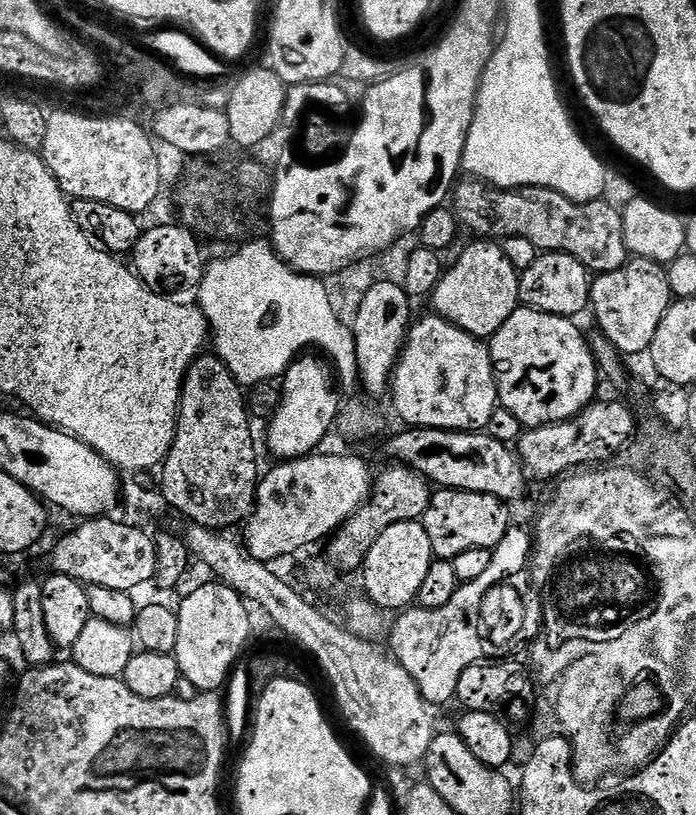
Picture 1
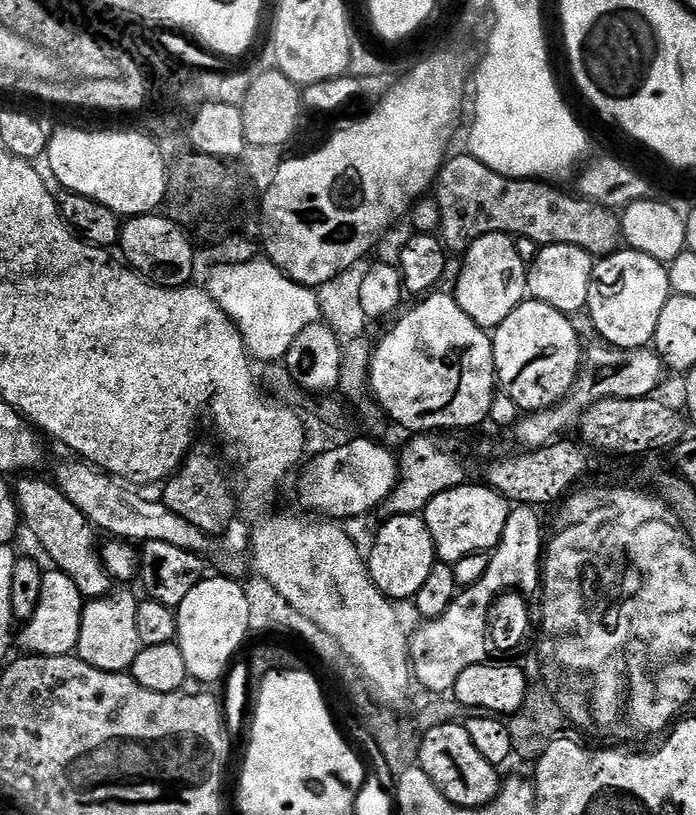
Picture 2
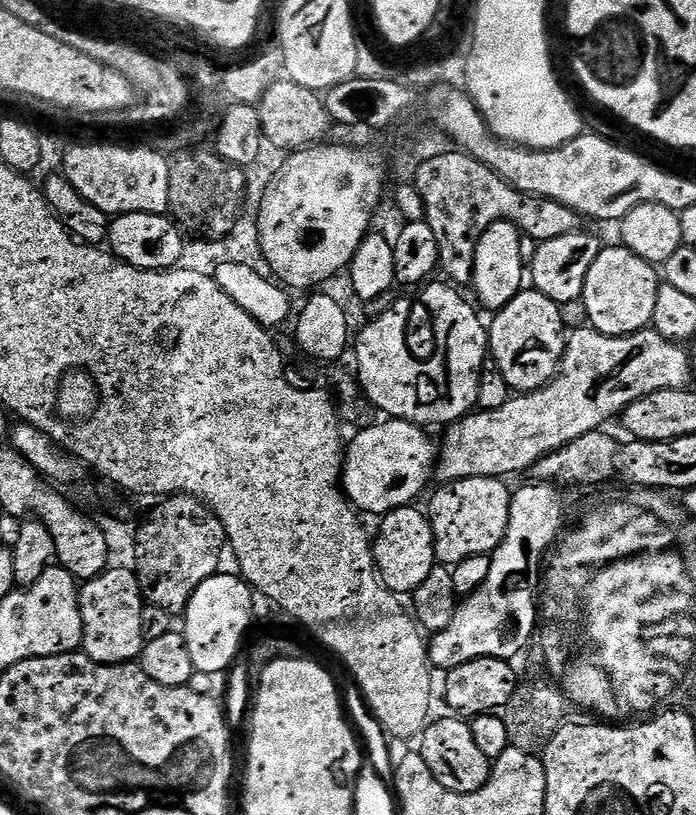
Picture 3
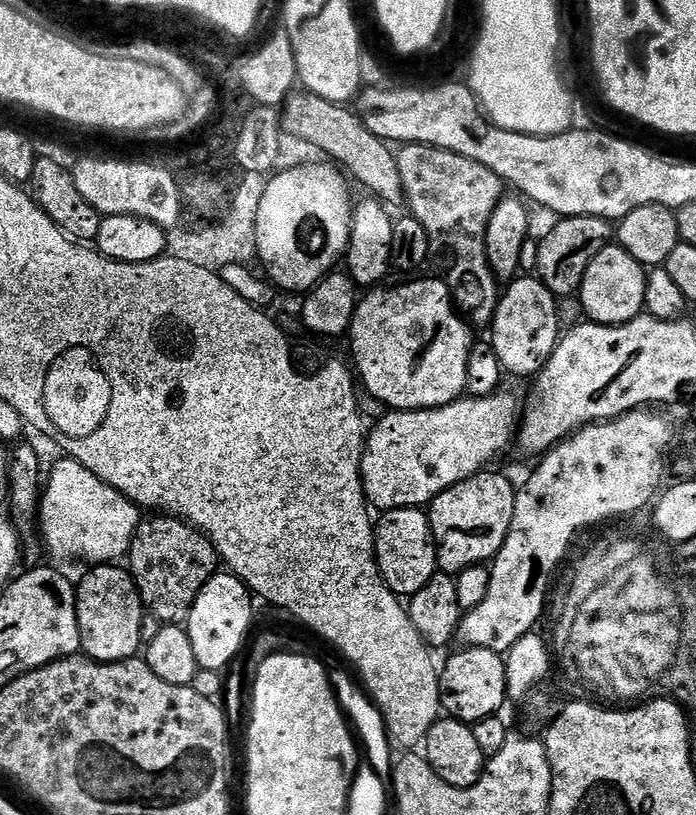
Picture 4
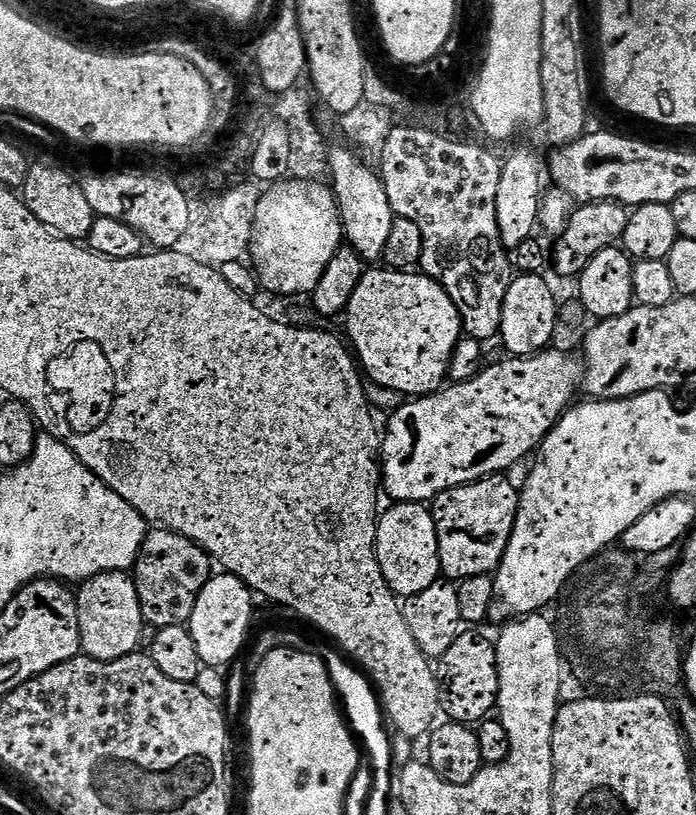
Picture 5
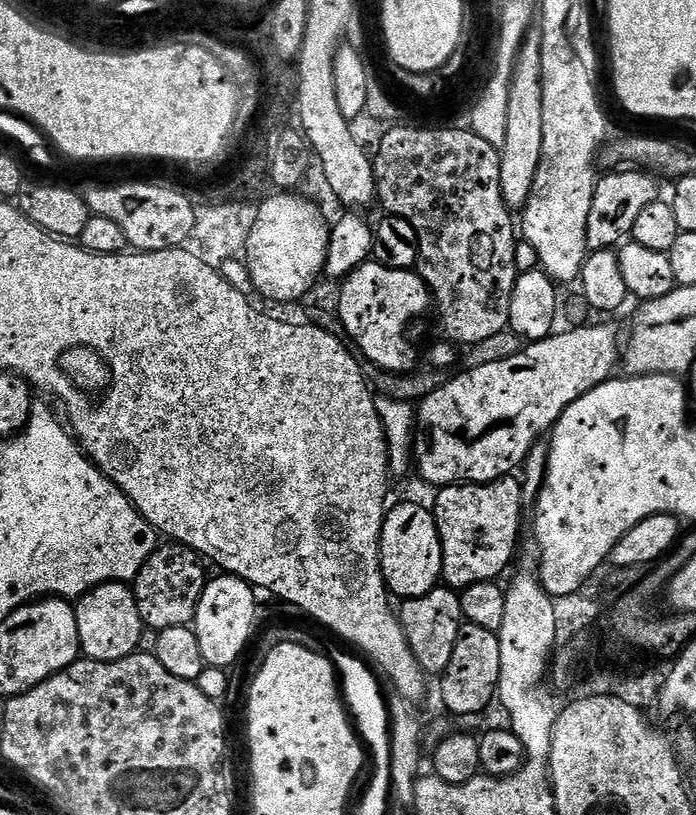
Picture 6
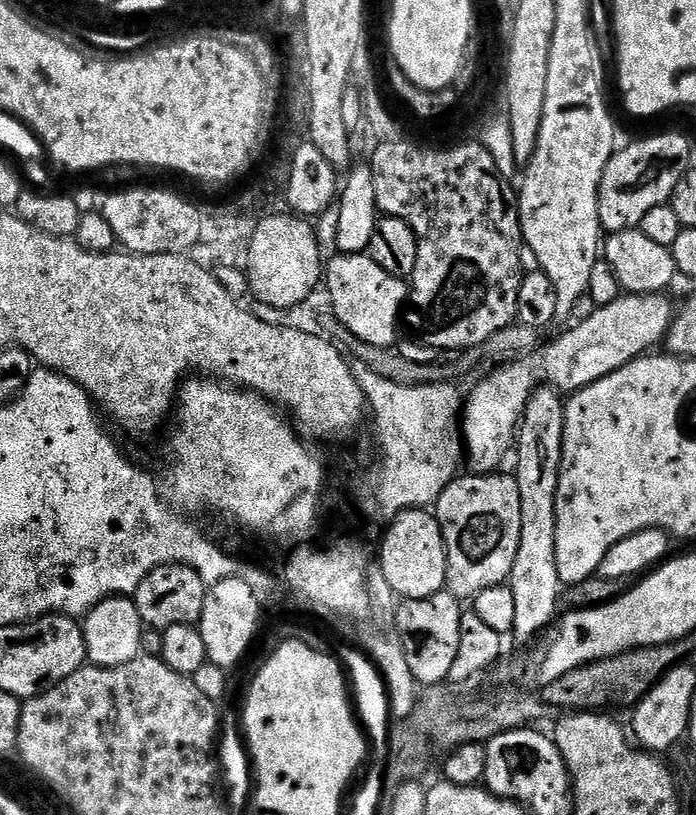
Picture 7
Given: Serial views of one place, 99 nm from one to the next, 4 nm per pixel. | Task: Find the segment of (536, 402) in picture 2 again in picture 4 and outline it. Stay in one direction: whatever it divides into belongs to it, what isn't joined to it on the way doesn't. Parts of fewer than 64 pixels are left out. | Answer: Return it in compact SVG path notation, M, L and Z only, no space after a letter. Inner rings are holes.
M517 278L505 288L508 289L503 289L496 318L490 325L490 343L505 373L532 378L548 364L561 338L560 316L556 313L558 300L538 278Z

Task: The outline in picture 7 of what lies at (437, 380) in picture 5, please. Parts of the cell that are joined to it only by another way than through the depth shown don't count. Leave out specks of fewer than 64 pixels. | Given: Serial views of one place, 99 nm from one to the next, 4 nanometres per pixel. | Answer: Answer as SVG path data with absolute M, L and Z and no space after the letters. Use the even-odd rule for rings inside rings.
M343 254L333 255L333 260L326 264L326 287L328 297L332 303L331 312L337 316L338 321L346 326L346 330L356 335L362 342L369 343L370 346L389 348L397 343L396 323L401 323L402 309L410 296L410 288L399 276L386 274L378 262L372 260L371 255L361 254L359 256L345 256Z

